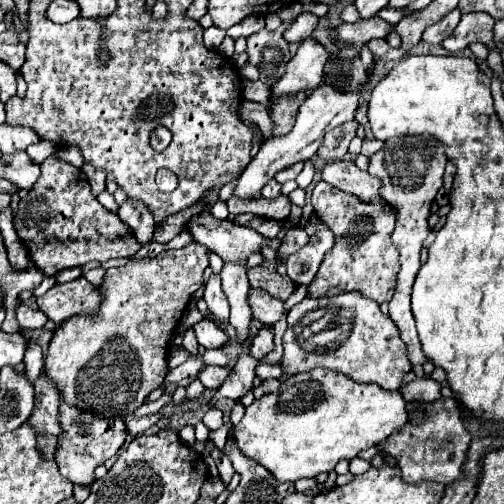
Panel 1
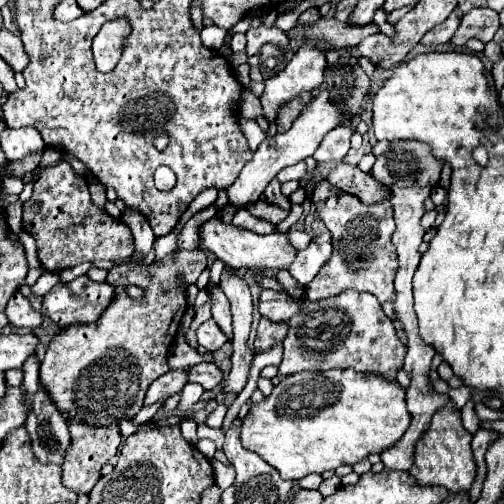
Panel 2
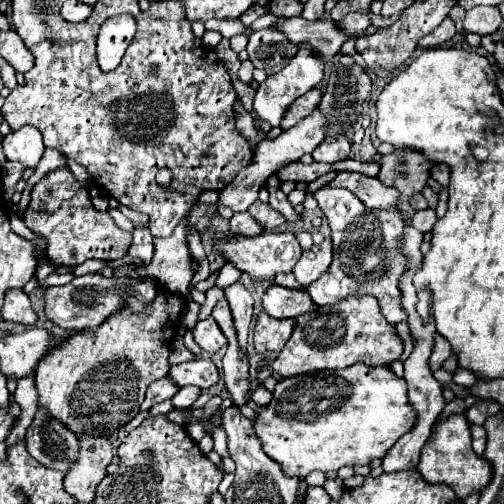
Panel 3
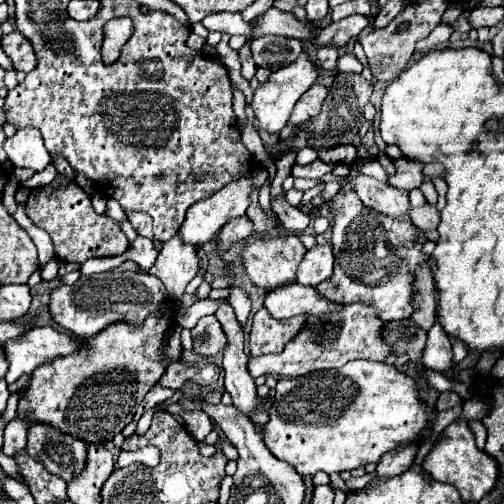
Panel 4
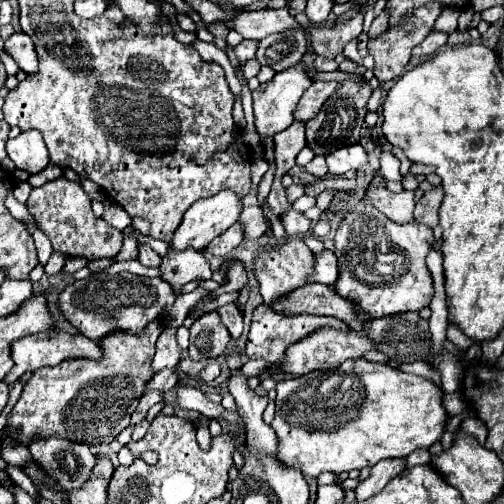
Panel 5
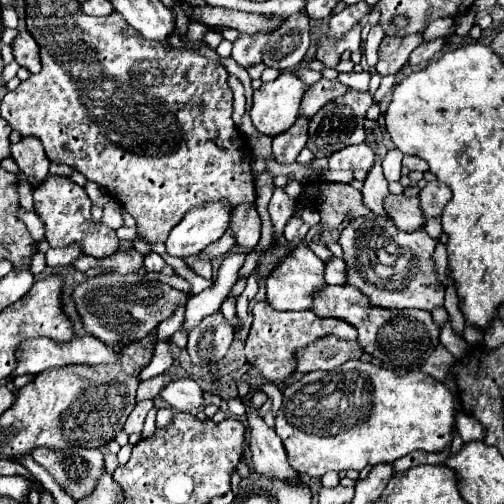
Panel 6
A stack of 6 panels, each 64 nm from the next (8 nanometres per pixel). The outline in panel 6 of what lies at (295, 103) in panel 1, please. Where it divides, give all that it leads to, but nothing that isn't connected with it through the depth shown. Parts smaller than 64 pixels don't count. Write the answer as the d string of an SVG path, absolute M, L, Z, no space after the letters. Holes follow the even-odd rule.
M320 78L314 86L310 86L302 98L300 104L300 114L306 118L312 118L322 106L326 106L328 102L344 96L348 92L348 86L344 86L338 80L326 80Z

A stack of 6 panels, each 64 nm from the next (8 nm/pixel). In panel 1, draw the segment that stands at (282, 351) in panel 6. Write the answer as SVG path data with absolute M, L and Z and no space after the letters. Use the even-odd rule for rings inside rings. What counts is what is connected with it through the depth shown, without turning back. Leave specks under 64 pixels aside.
M264 326L264 328L260 328L260 332L256 334L256 338L254 338L254 342L252 342L252 348L250 348L250 354L256 358L256 360L260 360L262 356L266 356L272 348L274 348L274 332L272 332L272 328L270 326Z

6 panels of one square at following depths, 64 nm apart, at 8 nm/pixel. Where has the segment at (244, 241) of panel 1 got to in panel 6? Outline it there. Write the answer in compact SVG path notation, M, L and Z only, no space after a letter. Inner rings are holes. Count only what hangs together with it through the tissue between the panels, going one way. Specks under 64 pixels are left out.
M298 246L268 278L266 298L276 310L308 310L314 304L314 296L320 292L320 288L326 288L324 262L308 246Z

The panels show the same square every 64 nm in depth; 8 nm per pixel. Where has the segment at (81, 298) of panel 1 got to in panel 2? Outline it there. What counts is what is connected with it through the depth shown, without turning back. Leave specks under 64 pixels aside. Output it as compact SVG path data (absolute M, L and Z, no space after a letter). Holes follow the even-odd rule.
M86 274L74 278L72 282L66 284L56 284L48 294L44 294L44 302L42 302L42 314L48 316L52 322L56 322L60 328L68 328L74 324L94 324L104 308L108 308L108 304L112 304L114 300L114 288L112 284L104 282L94 282L90 280Z

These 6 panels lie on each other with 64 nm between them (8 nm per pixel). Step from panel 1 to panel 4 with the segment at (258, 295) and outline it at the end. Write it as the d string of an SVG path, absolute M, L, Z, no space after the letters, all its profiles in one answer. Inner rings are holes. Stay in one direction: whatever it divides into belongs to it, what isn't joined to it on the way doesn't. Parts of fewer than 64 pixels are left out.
M296 282L268 292L264 306L274 318L292 318L298 314L324 316L328 312L340 312L338 302L324 300L324 296L320 296L314 286L302 286Z

